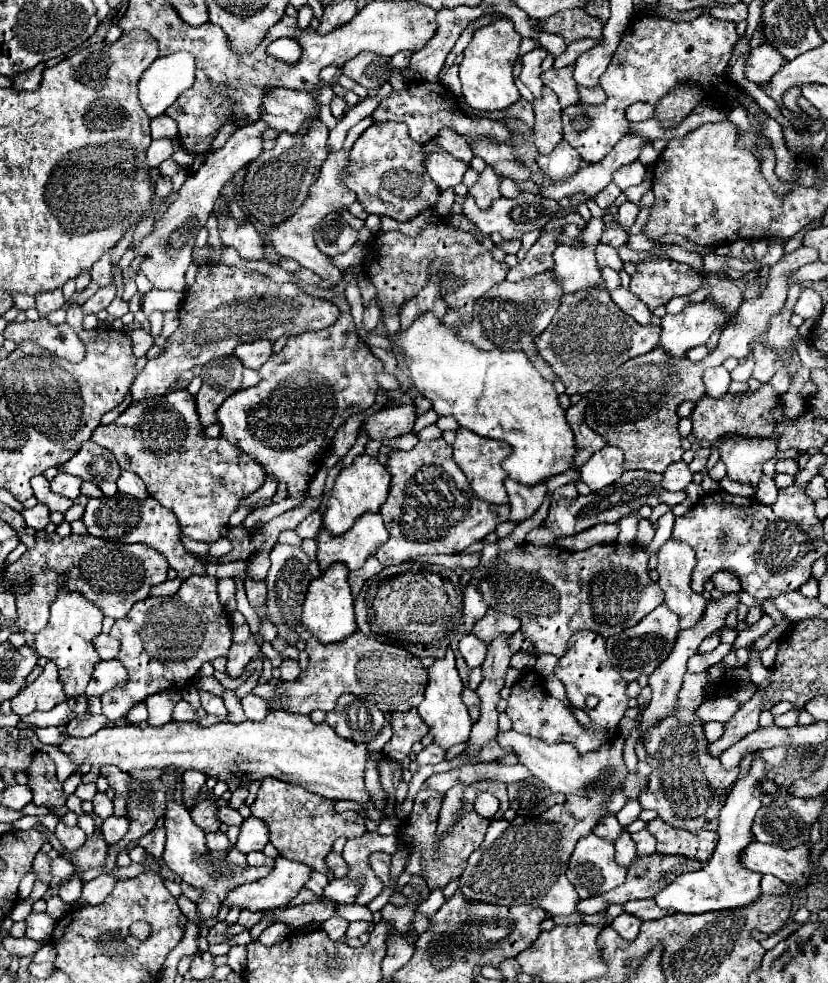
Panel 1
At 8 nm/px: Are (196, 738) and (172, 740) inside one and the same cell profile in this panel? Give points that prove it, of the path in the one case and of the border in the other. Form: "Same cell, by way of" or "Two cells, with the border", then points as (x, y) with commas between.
Same cell, by way of (184, 745)

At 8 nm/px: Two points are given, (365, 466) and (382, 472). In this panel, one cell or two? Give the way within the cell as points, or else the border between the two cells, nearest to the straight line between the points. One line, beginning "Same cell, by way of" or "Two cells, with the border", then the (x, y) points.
Same cell, by way of (373, 471)

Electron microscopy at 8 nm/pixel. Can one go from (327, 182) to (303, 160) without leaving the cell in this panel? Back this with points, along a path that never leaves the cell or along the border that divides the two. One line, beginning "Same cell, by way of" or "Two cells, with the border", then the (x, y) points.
Two cells, with the border (271, 227), (282, 224), (301, 208), (304, 201), (309, 197), (311, 186), (318, 178), (323, 162), (327, 160), (330, 151)

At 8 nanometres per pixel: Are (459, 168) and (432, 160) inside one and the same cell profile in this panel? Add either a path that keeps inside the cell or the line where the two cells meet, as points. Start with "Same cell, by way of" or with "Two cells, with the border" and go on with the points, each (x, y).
Same cell, by way of (444, 168)

